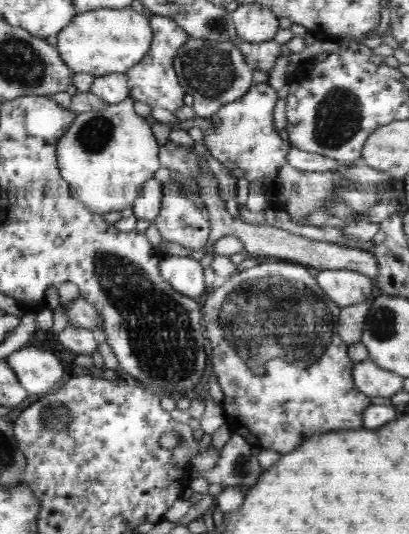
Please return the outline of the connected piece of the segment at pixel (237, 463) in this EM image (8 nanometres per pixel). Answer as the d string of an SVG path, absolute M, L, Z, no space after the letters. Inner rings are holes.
M232 433L230 439L226 441L222 448L217 464L208 469L199 471L195 476L204 478L212 483L221 483L224 487L240 487L244 492L252 487L262 475L262 467L258 464L256 455L252 455L252 445L249 444L241 435Z

